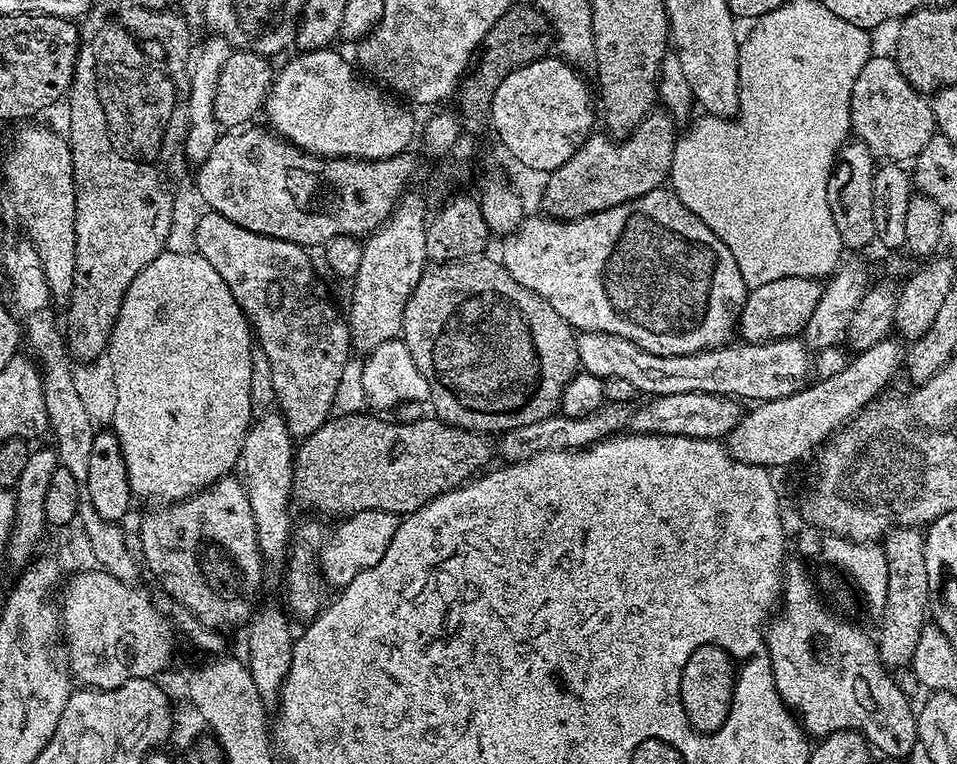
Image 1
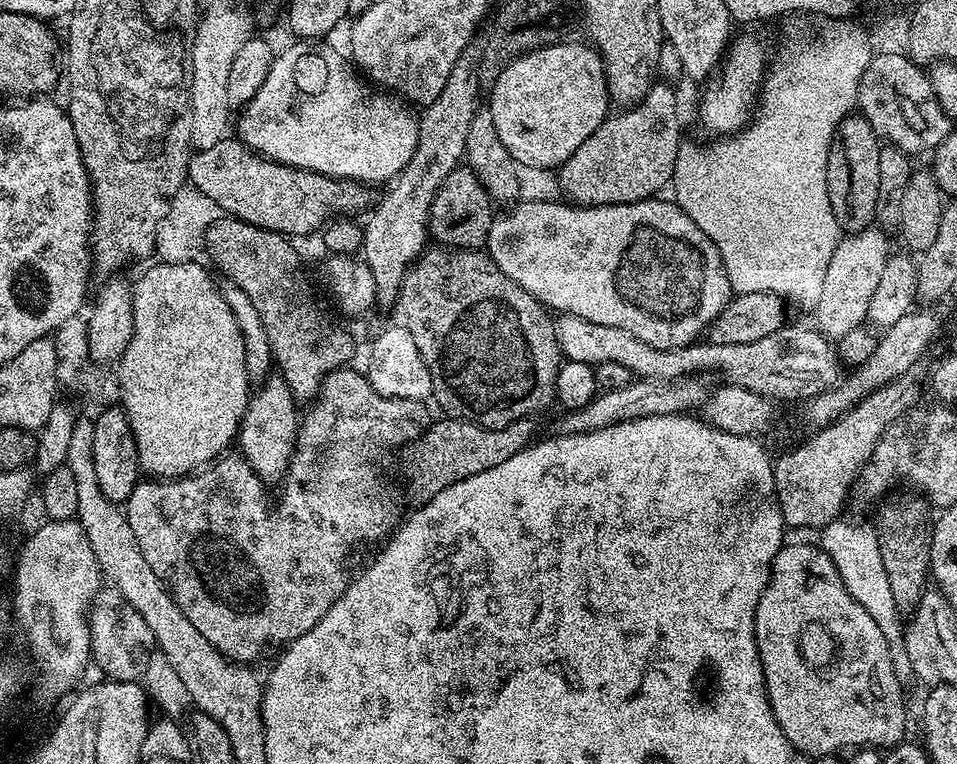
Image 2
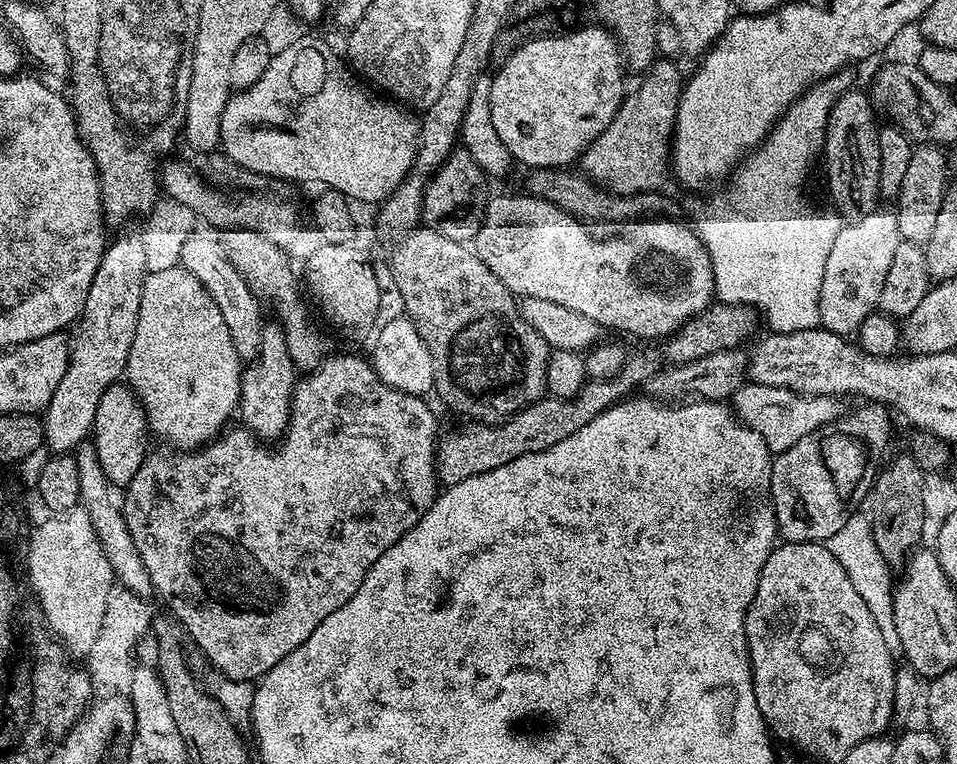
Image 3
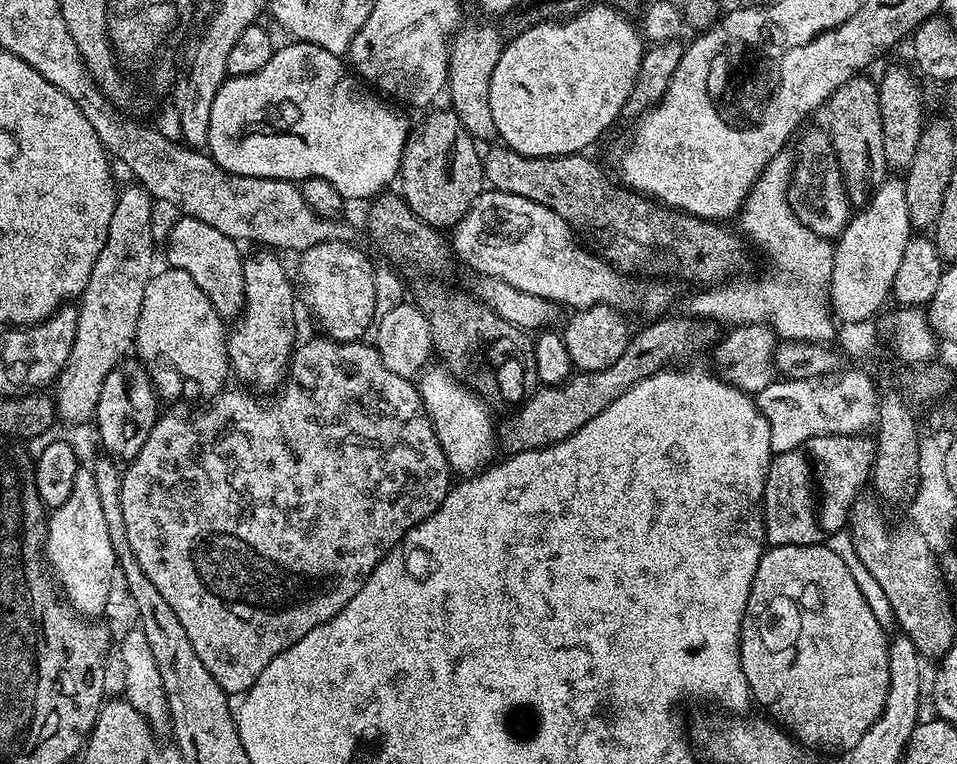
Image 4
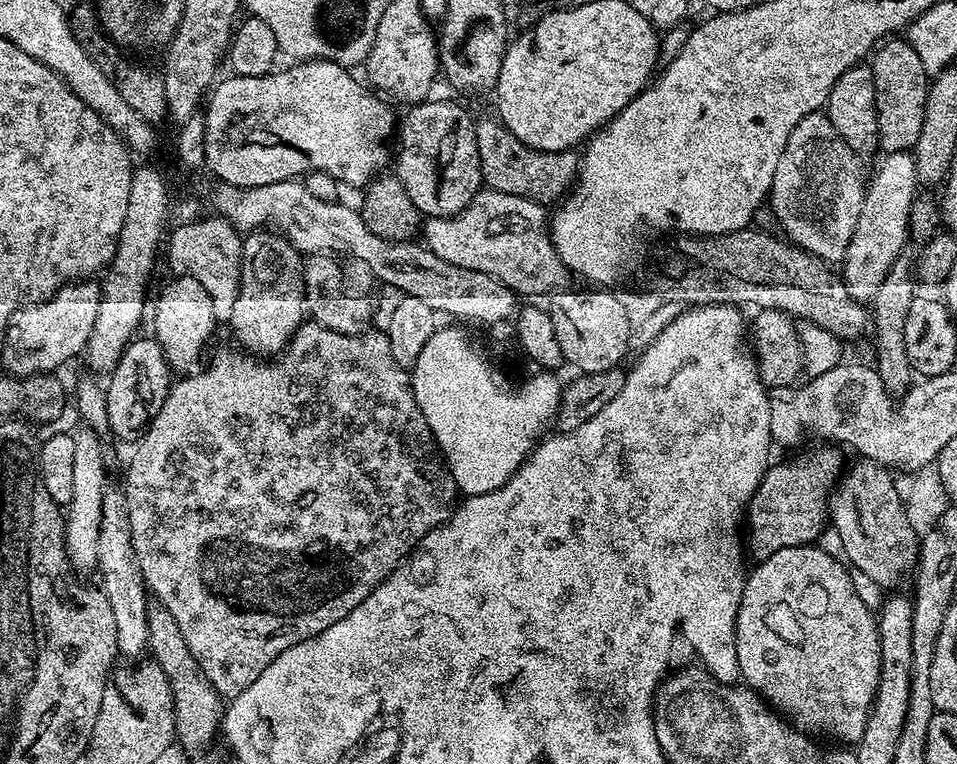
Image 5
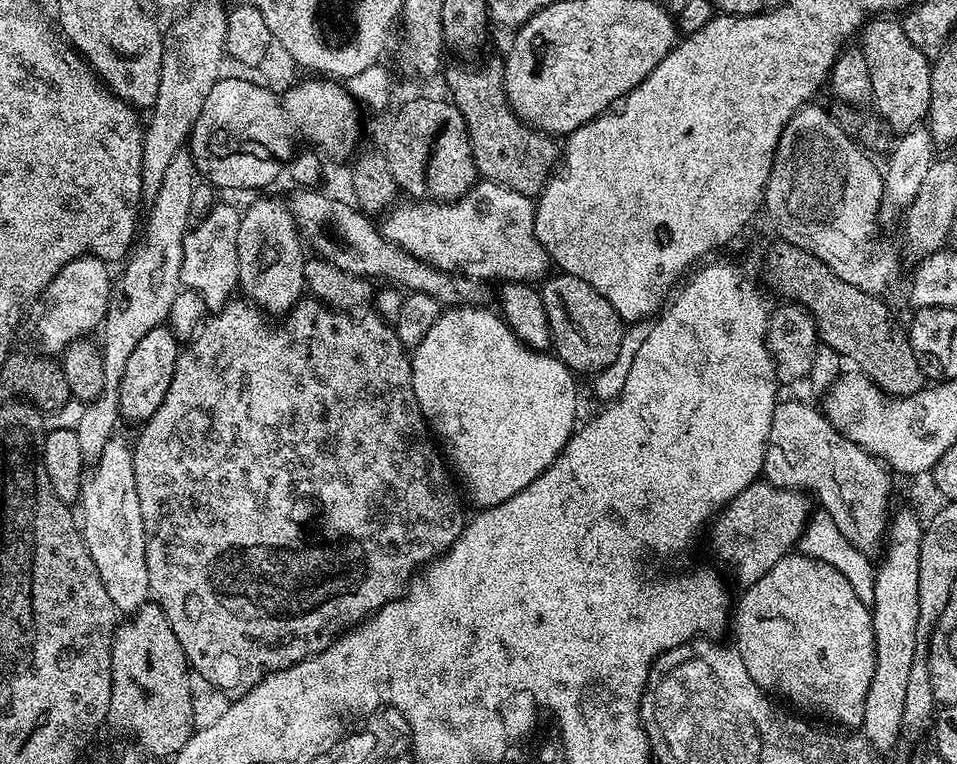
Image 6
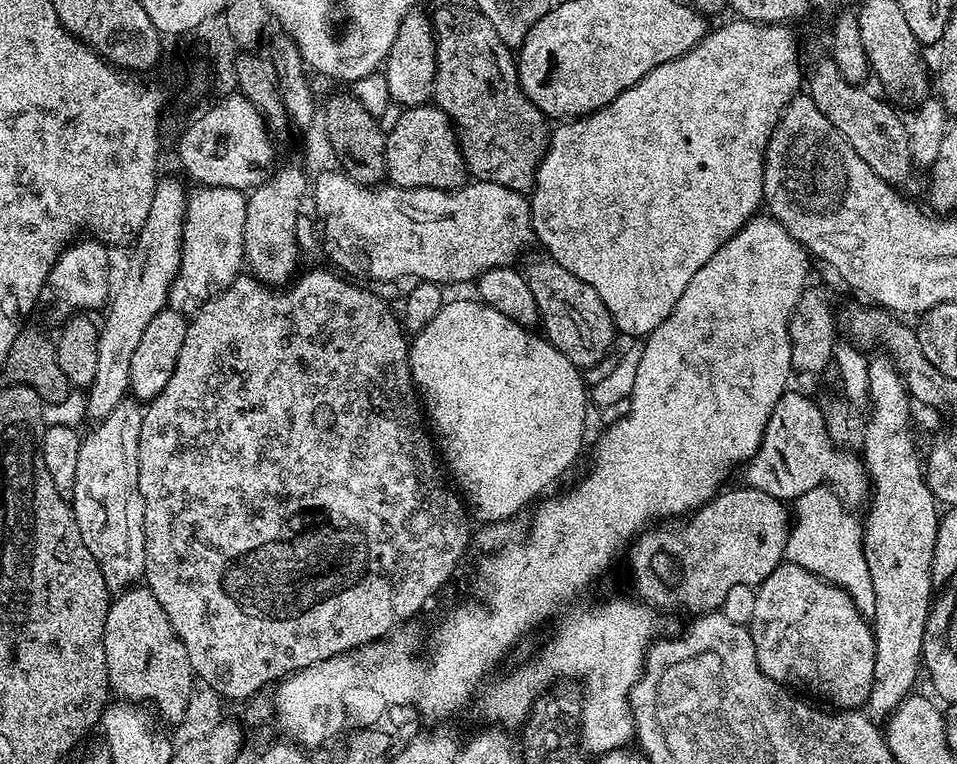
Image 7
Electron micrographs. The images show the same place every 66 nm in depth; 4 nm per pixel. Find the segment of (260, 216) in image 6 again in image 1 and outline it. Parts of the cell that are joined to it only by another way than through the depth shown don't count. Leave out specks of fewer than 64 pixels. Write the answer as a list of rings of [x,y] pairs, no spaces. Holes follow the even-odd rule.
[[[276,410],[263,413],[246,434],[238,472],[250,498],[260,555],[269,565],[285,563],[290,552],[290,541],[294,536],[294,523],[292,524],[292,516],[288,513],[288,504],[292,500],[293,463],[294,437],[283,416]]]

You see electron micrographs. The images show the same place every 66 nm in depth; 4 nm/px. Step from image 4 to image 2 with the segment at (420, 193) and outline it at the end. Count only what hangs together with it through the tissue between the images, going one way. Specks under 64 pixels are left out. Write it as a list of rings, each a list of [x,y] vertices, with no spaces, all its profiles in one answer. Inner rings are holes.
[[[467,166],[455,168],[442,182],[442,186],[434,194],[434,202],[430,206],[428,215],[428,235],[437,245],[453,250],[480,250],[488,243],[488,231],[494,219],[494,201],[488,195],[488,191],[482,186],[482,182],[472,173]]]

